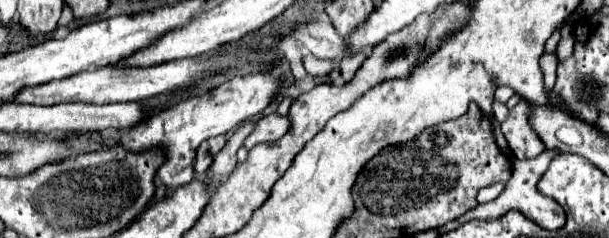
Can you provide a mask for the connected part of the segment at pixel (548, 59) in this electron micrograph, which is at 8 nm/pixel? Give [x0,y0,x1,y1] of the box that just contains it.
[540,51,558,93]

